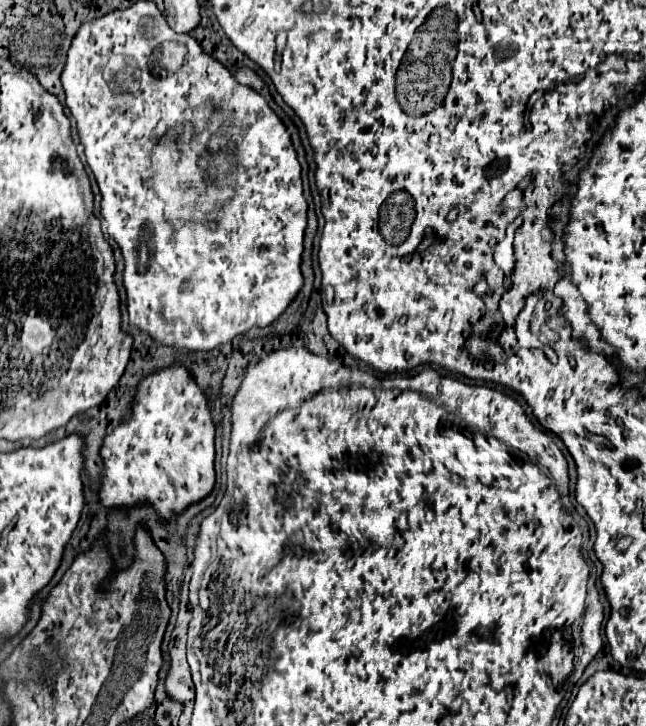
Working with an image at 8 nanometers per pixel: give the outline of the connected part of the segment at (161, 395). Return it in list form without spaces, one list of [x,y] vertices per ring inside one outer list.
[[[163,368],[149,374],[137,388],[133,414],[105,436],[101,456],[105,462],[105,478],[99,488],[105,506],[123,506],[151,502],[161,518],[173,518],[187,504],[205,498],[215,484],[215,424],[209,414],[207,398],[185,368]]]

